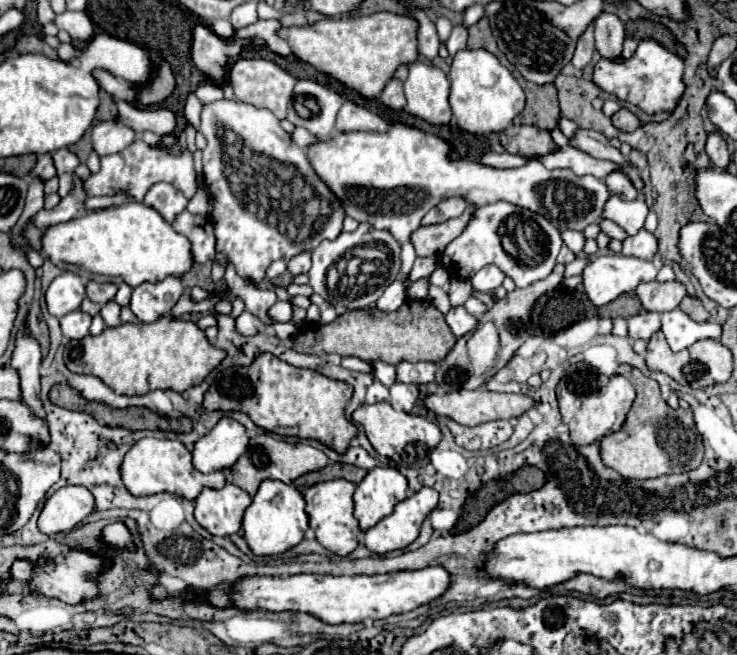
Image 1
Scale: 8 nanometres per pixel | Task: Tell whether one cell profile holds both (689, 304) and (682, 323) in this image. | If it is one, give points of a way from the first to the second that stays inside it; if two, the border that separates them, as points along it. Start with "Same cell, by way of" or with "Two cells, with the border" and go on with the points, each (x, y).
Two cells, with the border (679, 307), (680, 310), (683, 310), (686, 314), (688, 314), (688, 316), (690, 316), (692, 320), (703, 322), (709, 319)

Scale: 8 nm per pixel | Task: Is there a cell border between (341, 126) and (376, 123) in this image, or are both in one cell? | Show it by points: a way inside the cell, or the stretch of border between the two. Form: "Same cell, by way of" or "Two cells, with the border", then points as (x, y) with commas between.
Same cell, by way of (358, 122)

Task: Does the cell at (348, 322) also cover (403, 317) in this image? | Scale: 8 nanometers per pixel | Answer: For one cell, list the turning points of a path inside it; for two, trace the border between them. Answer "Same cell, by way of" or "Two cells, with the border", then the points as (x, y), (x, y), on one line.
Same cell, by way of (375, 325)

